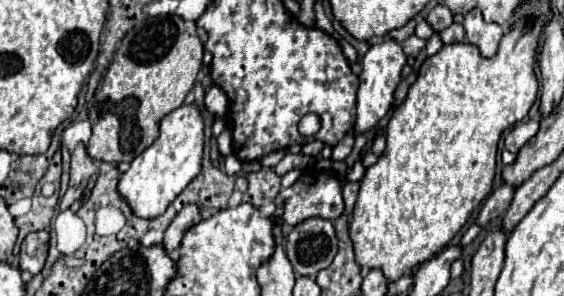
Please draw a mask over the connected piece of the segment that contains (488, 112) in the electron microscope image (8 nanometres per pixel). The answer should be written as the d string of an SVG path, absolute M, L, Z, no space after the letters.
M520 18L502 36L492 58L484 58L478 46L470 42L454 42L442 46L434 56L422 62L406 100L388 122L386 150L378 162L366 170L352 212L350 238L354 242L356 262L362 268L380 268L388 280L398 280L404 270L412 270L440 252L466 224L472 210L490 194L498 140L506 126L526 118L538 94L534 62L540 34L542 24Z

